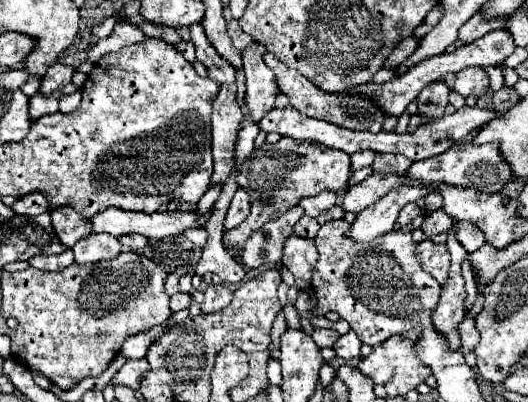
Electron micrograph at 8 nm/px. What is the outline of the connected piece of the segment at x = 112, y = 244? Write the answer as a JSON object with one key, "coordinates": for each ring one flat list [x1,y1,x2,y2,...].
{"coordinates":[[93,233,85,239,81,239,75,247,75,261,77,263,97,263,103,259,113,259,121,253,121,243,115,237,109,237,107,233]]}

